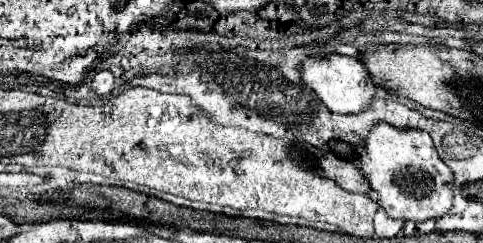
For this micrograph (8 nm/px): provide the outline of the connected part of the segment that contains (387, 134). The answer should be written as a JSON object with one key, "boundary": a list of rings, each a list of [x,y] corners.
{"boundary":[[[379,124],[369,132],[365,152],[359,156],[361,172],[379,194],[379,206],[391,218],[425,222],[445,216],[453,206],[453,172],[437,156],[431,136],[423,130],[399,130]]]}

